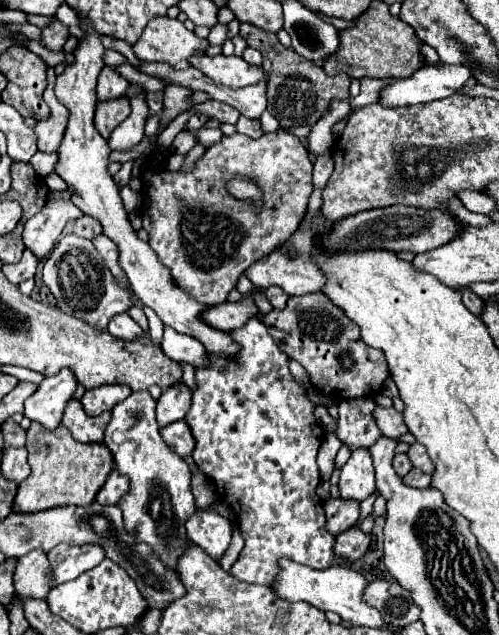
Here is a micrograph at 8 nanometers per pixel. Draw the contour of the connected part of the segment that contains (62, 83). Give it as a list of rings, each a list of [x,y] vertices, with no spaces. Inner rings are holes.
[[[81,23],[81,29],[85,31],[85,39],[79,43],[79,47],[75,51],[75,63],[71,67],[67,67],[57,77],[57,83],[55,83],[55,95],[69,111],[69,123],[65,129],[65,137],[57,149],[59,159],[57,159],[55,173],[67,183],[67,189],[71,191],[71,201],[83,211],[83,215],[97,219],[103,229],[103,235],[113,239],[113,243],[117,245],[119,265],[125,271],[135,297],[143,305],[151,307],[165,325],[173,327],[177,333],[191,335],[197,341],[201,341],[209,355],[233,359],[241,347],[229,337],[229,333],[217,331],[201,319],[201,315],[207,307],[201,305],[199,301],[195,301],[189,293],[181,291],[175,285],[169,269],[159,261],[157,253],[145,241],[141,241],[137,237],[135,229],[131,227],[131,223],[127,219],[127,211],[119,197],[119,187],[115,185],[111,173],[107,171],[107,165],[109,165],[107,159],[109,159],[111,149],[109,149],[107,141],[101,139],[101,135],[97,133],[97,129],[93,125],[93,115],[95,115],[95,105],[97,105],[95,85],[97,85],[97,77],[99,77],[101,69],[105,67],[105,63],[103,63],[105,49],[101,45],[99,33],[93,27],[87,27]]]

